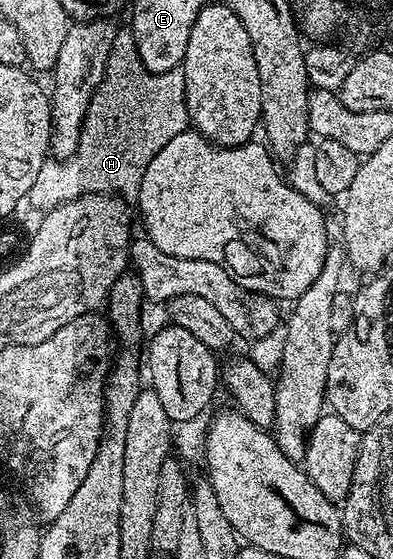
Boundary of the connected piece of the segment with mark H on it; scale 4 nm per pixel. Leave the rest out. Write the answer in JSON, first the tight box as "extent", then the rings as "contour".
{"extent":[29,28,188,211],"contour":[[[120,28],[101,87],[89,103],[77,151],[72,157],[48,159],[38,166],[29,201],[39,211],[46,211],[84,197],[86,193],[138,198],[139,184],[153,155],[188,125],[182,68],[171,69],[168,73],[149,72],[137,55],[135,36],[130,28]]]}

